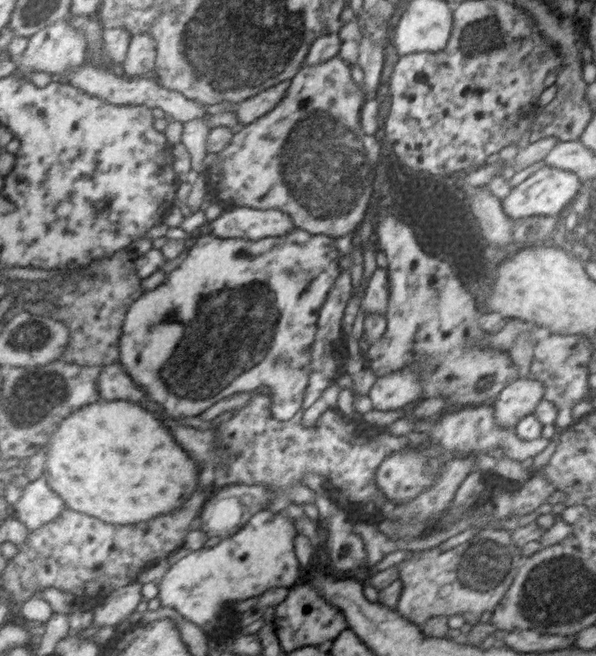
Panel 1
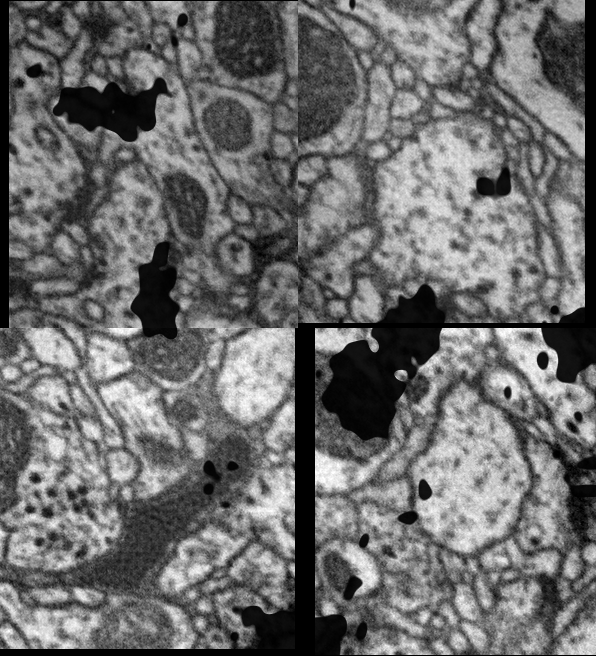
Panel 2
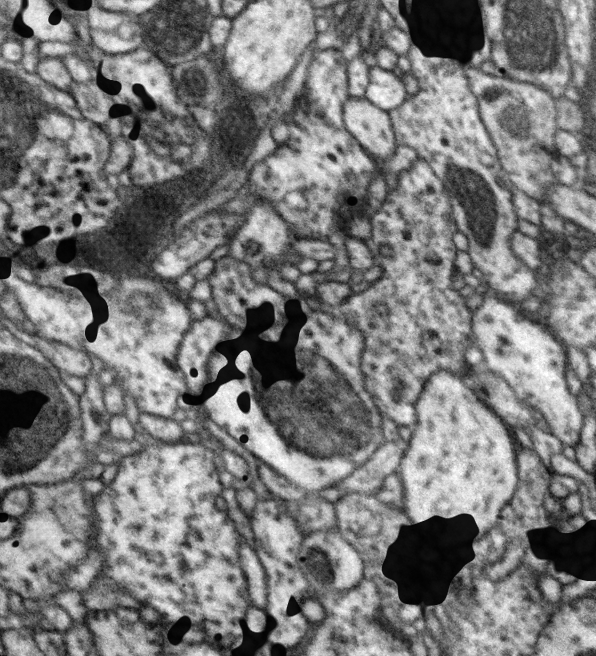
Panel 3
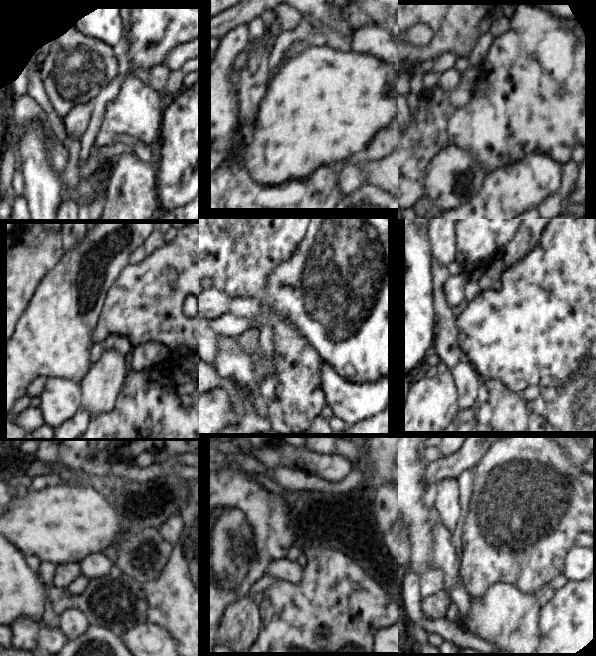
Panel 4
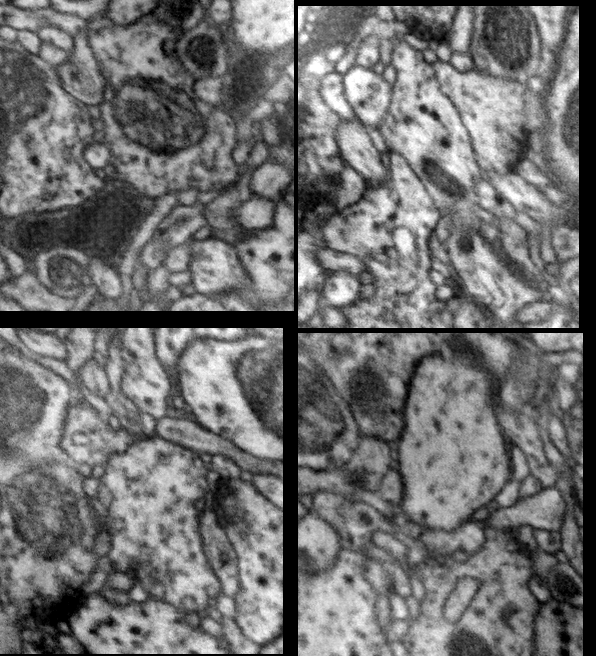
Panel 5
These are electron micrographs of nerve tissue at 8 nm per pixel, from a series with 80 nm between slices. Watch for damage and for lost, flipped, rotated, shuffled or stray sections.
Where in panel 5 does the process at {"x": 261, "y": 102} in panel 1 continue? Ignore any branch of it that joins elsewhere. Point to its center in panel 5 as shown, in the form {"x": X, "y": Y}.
{"x": 44, "y": 344}

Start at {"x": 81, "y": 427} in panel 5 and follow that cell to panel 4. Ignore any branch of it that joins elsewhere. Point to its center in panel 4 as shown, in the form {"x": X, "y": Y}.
{"x": 510, "y": 414}

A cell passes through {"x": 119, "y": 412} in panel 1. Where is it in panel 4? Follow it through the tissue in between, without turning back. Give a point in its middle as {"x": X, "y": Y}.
{"x": 321, "y": 105}

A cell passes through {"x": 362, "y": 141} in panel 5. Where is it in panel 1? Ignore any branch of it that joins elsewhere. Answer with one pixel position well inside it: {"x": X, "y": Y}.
{"x": 518, "y": 400}

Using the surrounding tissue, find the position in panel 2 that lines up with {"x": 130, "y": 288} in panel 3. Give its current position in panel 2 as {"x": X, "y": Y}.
{"x": 127, "y": 609}

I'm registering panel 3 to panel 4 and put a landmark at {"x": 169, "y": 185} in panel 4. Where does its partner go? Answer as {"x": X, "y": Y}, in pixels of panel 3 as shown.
{"x": 495, "y": 310}

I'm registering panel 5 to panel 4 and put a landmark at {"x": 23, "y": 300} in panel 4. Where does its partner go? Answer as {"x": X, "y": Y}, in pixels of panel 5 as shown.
{"x": 469, "y": 121}

